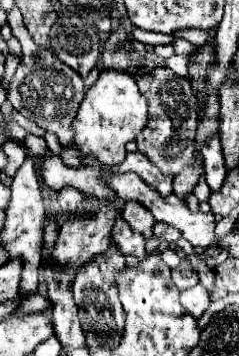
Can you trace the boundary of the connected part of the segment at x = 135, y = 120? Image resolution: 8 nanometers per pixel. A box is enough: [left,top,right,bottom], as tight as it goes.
[62,69,148,169]

